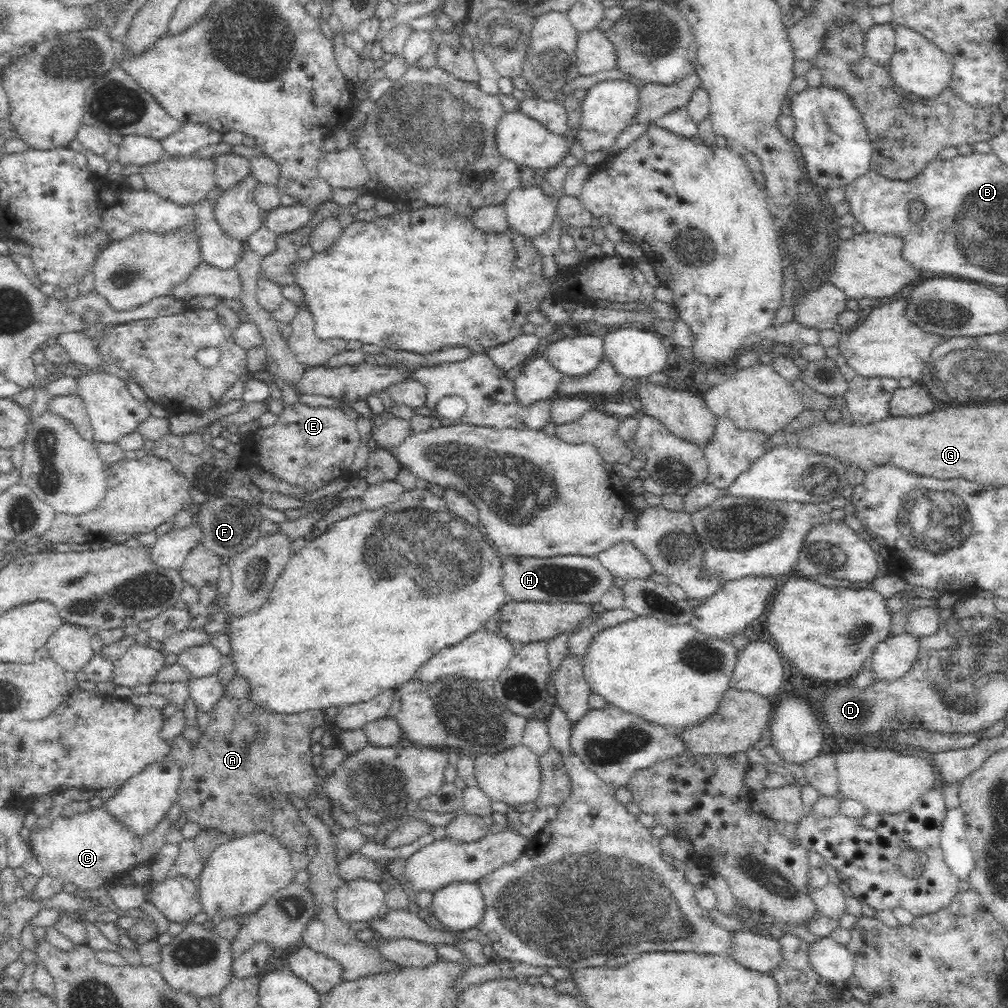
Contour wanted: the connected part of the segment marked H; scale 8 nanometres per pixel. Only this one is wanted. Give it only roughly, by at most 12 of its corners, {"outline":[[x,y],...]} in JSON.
{"outline":[[597,556],[502,558],[512,601],[599,604]]}

